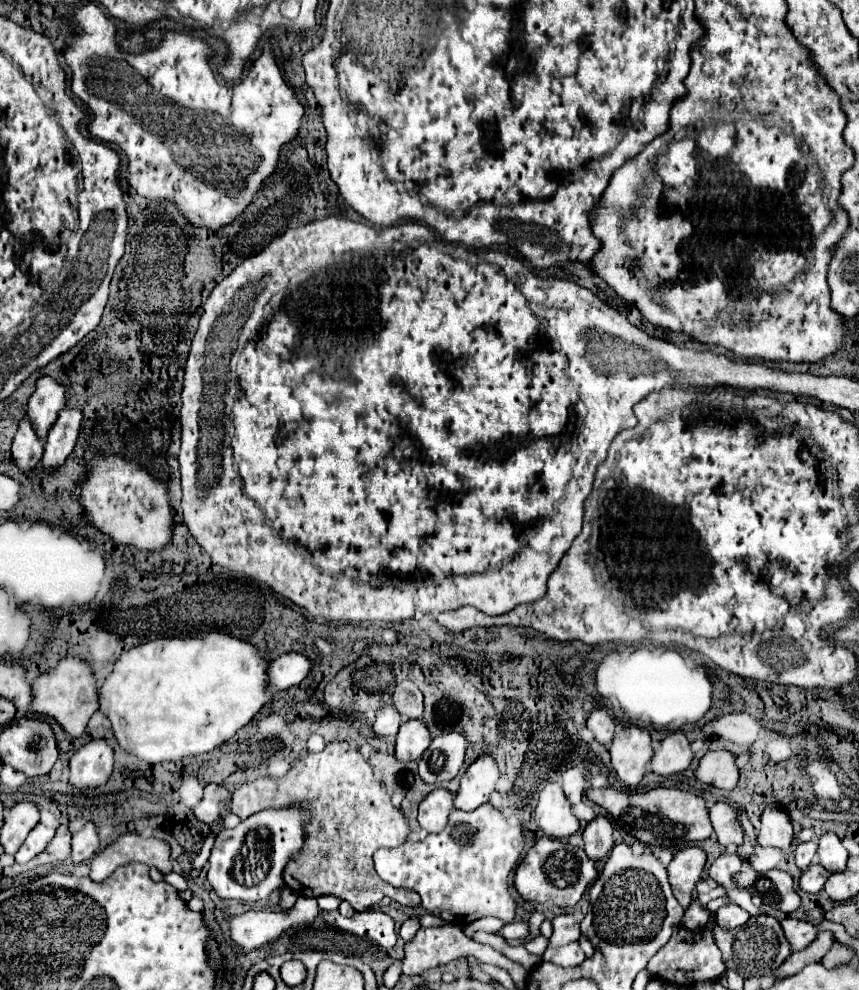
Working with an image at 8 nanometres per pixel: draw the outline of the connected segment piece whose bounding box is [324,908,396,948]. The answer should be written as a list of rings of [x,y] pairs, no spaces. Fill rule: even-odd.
[[[366,910],[358,912],[356,918],[344,918],[338,912],[324,914],[328,924],[334,924],[346,932],[354,932],[358,936],[366,936],[374,942],[378,942],[380,948],[392,948],[396,944],[396,932],[394,932],[394,920],[380,912],[380,910]]]

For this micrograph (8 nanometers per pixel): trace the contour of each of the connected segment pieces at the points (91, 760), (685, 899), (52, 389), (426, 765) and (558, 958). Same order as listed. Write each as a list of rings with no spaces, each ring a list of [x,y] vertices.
[[[104,738],[90,740],[70,758],[70,784],[78,790],[104,784],[114,766],[114,750]]]
[[[698,846],[678,850],[672,862],[668,864],[670,886],[682,908],[688,908],[688,904],[692,902],[692,892],[696,882],[700,880],[704,864],[706,864],[706,852]]]
[[[52,376],[36,380],[36,390],[28,400],[28,416],[44,440],[48,428],[54,424],[58,412],[66,406],[66,388]]]
[[[448,732],[434,738],[418,762],[422,780],[428,784],[452,780],[464,764],[466,746],[468,742],[460,732]]]
[[[570,942],[570,944],[560,946],[560,948],[548,948],[542,954],[542,960],[562,967],[574,967],[584,960],[584,952],[582,952],[578,942]]]

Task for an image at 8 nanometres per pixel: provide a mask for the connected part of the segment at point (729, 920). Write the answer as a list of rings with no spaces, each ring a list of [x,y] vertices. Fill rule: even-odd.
[[[726,904],[726,906],[722,906],[722,908],[716,910],[716,918],[718,918],[718,924],[722,928],[732,930],[732,928],[738,928],[744,922],[748,922],[750,914],[744,908],[736,906],[736,904]]]

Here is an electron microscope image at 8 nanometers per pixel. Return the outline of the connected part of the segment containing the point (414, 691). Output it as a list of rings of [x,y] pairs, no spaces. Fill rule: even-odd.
[[[412,680],[398,682],[396,688],[394,688],[392,700],[394,700],[396,710],[402,714],[404,720],[408,720],[408,718],[422,718],[424,696],[422,696],[420,688]]]

